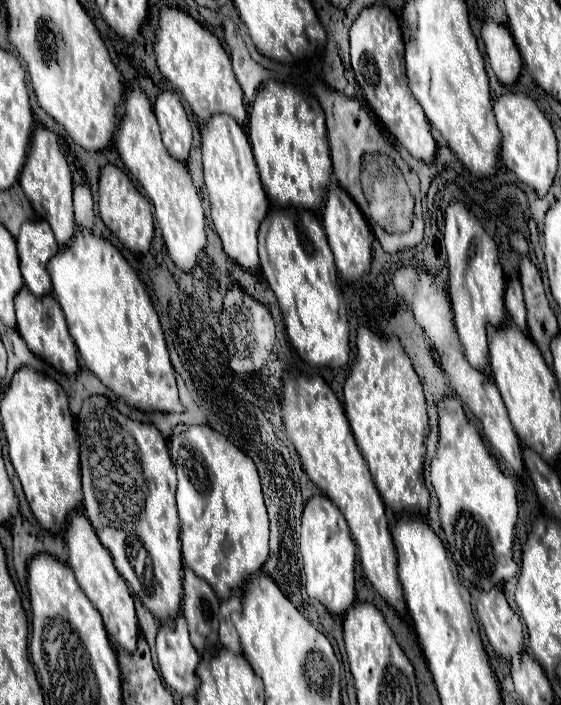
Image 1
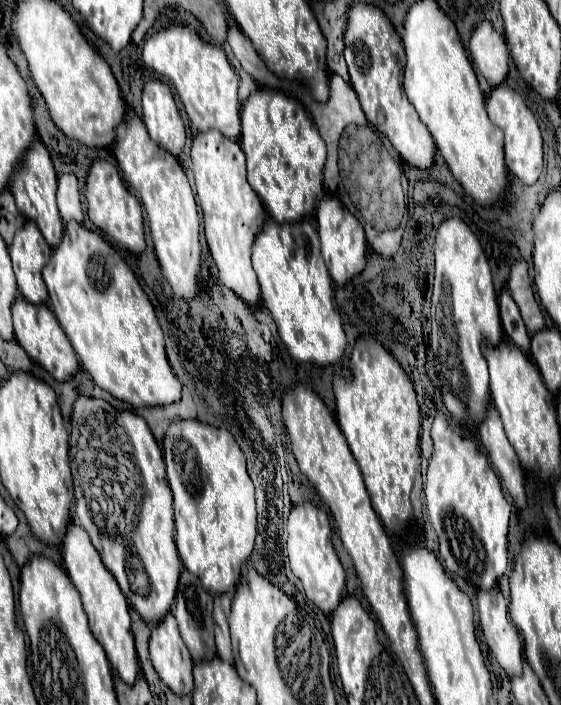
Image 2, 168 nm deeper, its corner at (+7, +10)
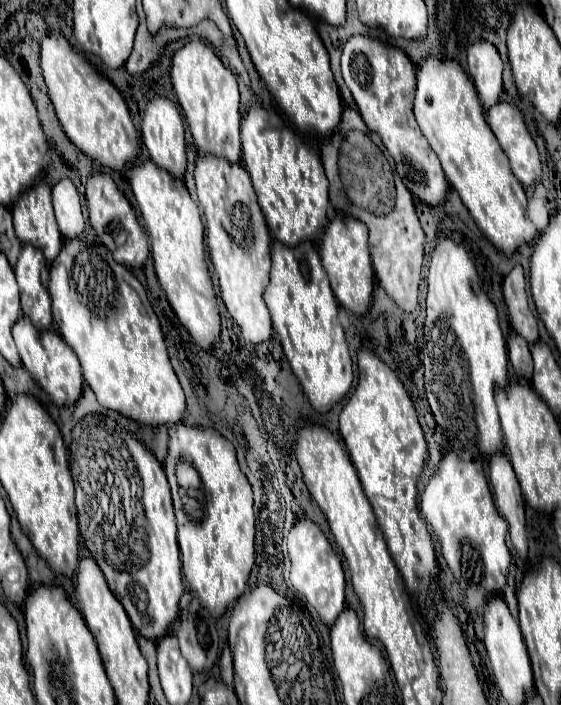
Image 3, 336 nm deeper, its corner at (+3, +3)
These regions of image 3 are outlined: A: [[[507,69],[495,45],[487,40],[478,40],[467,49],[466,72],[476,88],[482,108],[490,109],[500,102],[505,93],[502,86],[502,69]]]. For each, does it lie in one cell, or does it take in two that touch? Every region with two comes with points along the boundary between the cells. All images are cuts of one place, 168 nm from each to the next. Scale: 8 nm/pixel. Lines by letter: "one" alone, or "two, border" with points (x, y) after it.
A: one

